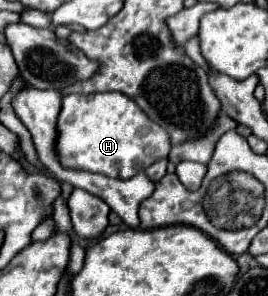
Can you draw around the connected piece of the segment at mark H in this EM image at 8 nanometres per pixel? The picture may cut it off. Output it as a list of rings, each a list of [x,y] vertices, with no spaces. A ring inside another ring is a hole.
[[[72,93],[62,99],[58,117],[58,153],[66,167],[128,179],[146,171],[152,163],[168,159],[170,149],[172,143],[166,129],[150,121],[150,117],[122,93]]]

